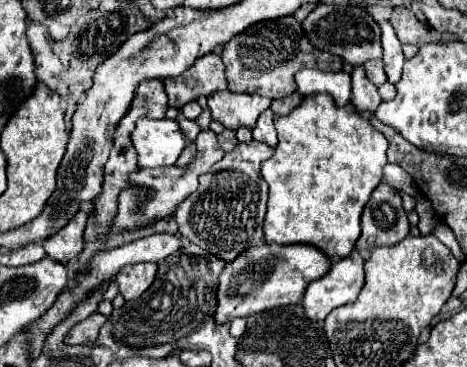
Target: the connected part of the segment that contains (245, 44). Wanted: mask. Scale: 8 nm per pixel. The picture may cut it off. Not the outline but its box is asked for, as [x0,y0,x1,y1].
[222,16,342,100]

